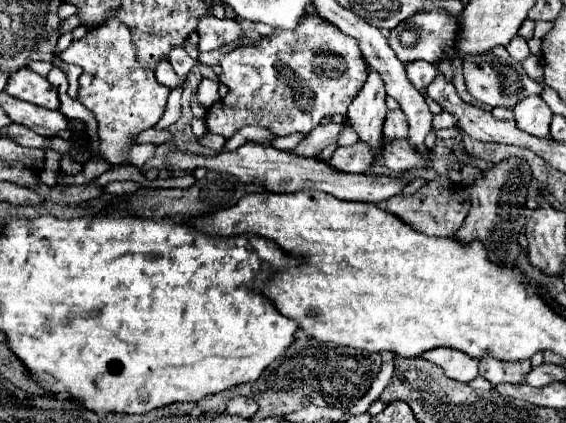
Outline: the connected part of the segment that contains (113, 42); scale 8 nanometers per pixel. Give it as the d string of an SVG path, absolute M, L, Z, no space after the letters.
M113 17L98 29L74 40L60 58L68 64L82 68L78 100L94 114L98 122L98 152L112 166L130 164L128 148L134 144L134 136L156 126L164 114L170 88L156 82L154 70L142 68L136 60L136 48L130 30Z

